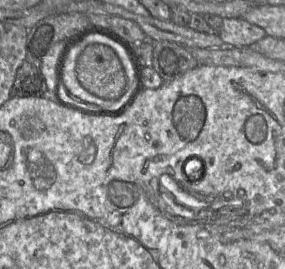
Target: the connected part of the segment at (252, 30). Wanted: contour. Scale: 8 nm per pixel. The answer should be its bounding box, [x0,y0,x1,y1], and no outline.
[217,18,267,47]

